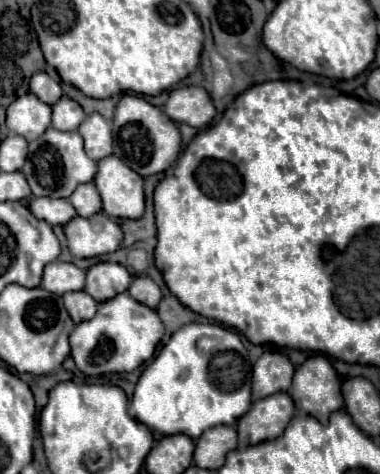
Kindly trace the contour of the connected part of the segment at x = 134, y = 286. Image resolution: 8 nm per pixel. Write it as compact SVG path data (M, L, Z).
M137 275L129 287L129 295L151 309L157 309L161 299L161 289L149 275Z

